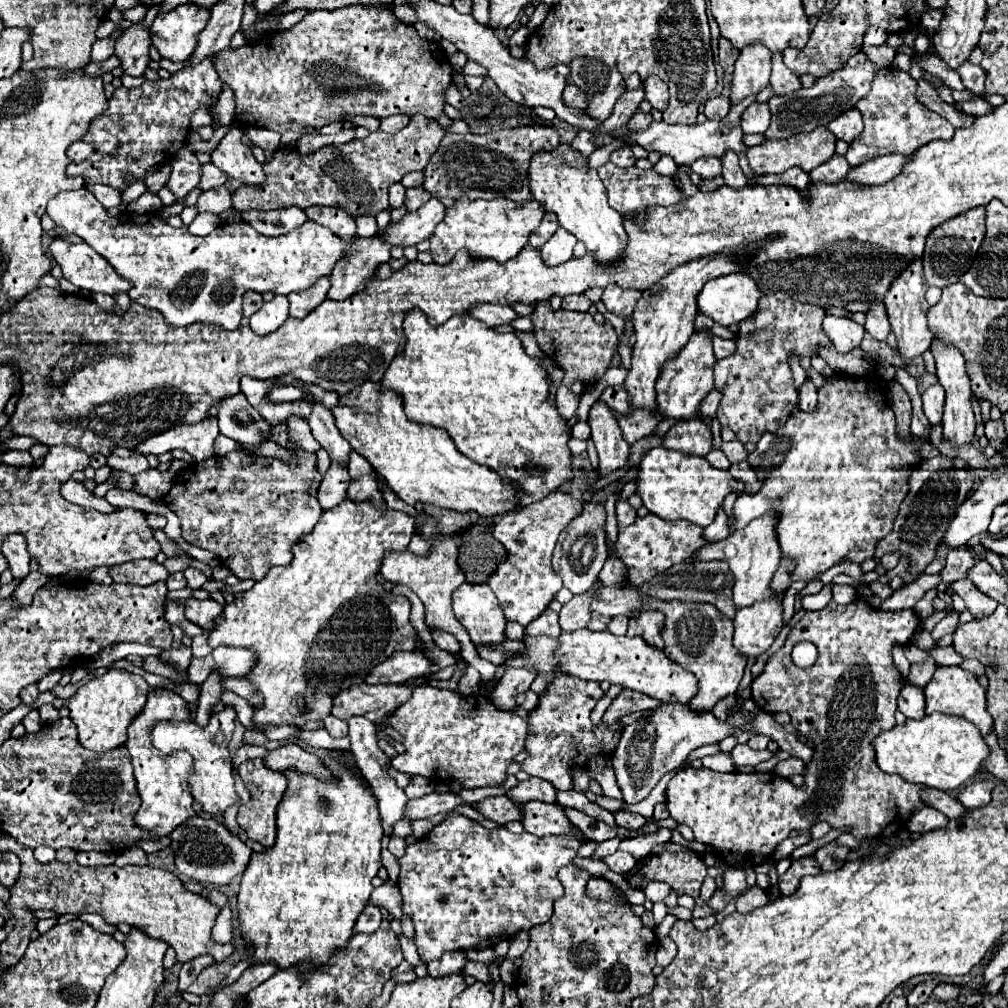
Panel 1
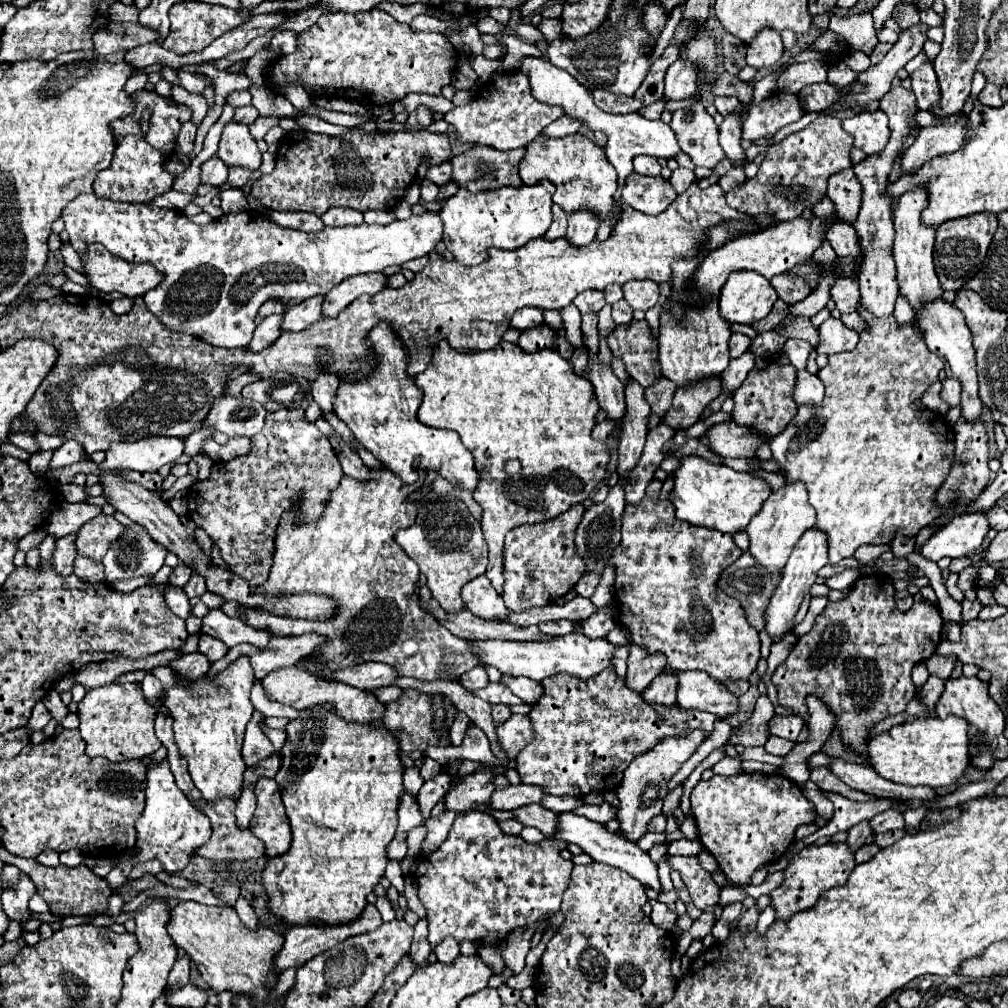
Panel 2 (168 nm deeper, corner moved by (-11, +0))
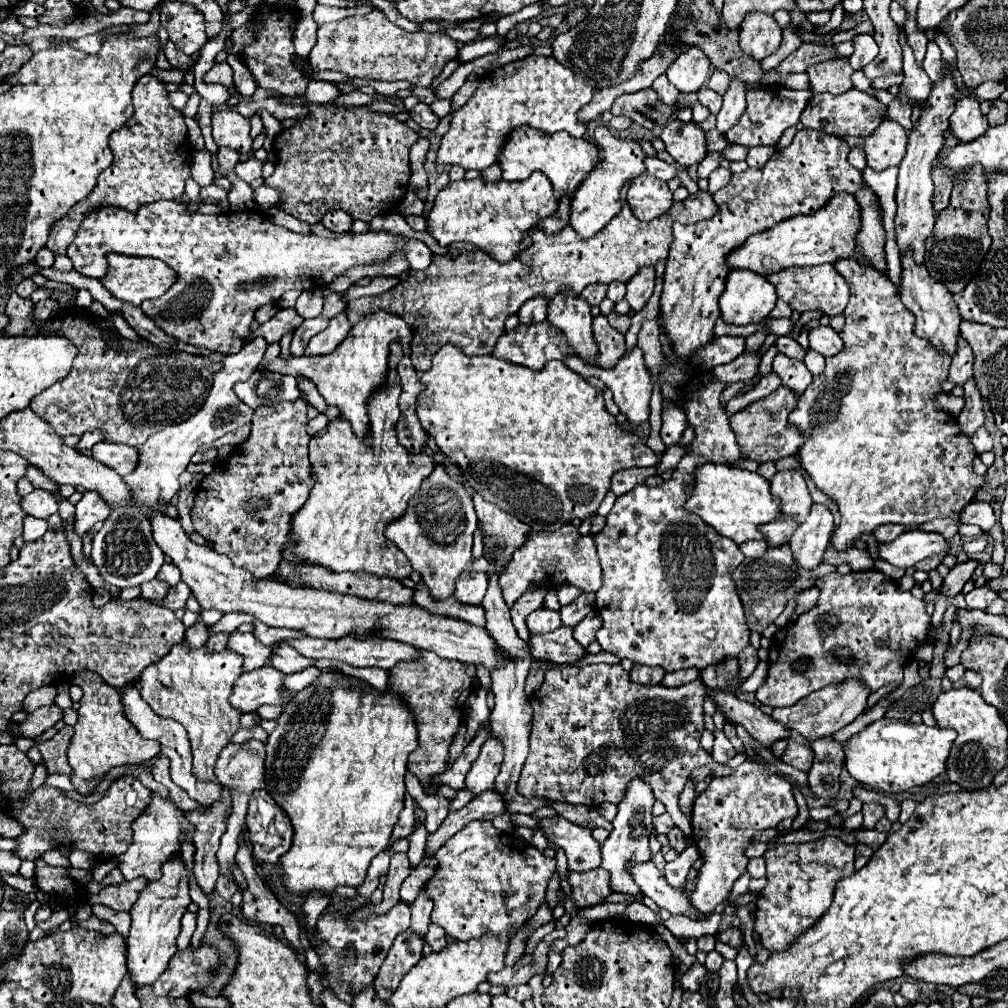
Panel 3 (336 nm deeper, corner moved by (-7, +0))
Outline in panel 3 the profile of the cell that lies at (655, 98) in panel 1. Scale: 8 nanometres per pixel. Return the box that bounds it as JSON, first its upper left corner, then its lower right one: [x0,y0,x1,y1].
[666,46,710,94]

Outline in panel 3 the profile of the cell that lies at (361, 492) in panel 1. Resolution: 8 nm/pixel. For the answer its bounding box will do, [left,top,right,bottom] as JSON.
[308,414,328,436]

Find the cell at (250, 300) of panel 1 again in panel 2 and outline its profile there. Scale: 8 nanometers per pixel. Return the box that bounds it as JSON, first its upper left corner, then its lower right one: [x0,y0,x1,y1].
[260,300,284,318]

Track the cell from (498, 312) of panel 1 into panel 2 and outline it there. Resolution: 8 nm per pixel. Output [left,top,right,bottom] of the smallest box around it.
[510,308,544,332]

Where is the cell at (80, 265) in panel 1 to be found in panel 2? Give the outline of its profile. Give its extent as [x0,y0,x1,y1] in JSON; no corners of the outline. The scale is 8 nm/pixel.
[82,244,162,298]

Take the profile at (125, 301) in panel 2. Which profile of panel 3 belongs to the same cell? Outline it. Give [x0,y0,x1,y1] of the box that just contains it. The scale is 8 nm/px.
[110,313,141,340]

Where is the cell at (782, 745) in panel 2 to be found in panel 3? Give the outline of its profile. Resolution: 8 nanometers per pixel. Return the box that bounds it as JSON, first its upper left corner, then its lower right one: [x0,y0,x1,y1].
[782,742,814,772]

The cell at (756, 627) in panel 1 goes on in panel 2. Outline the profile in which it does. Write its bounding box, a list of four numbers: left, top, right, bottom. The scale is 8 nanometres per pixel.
[766,528,828,636]

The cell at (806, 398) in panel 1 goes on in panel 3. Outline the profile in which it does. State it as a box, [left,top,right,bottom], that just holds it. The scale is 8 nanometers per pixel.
[772,354,812,396]

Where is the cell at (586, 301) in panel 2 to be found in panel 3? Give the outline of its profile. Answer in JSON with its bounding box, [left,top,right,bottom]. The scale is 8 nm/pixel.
[580,284,606,306]

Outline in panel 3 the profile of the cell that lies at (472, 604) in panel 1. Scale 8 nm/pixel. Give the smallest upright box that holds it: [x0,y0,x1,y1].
[454,572,488,606]

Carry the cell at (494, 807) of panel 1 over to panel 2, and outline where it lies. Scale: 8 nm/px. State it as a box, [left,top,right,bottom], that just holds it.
[512,804,556,838]

